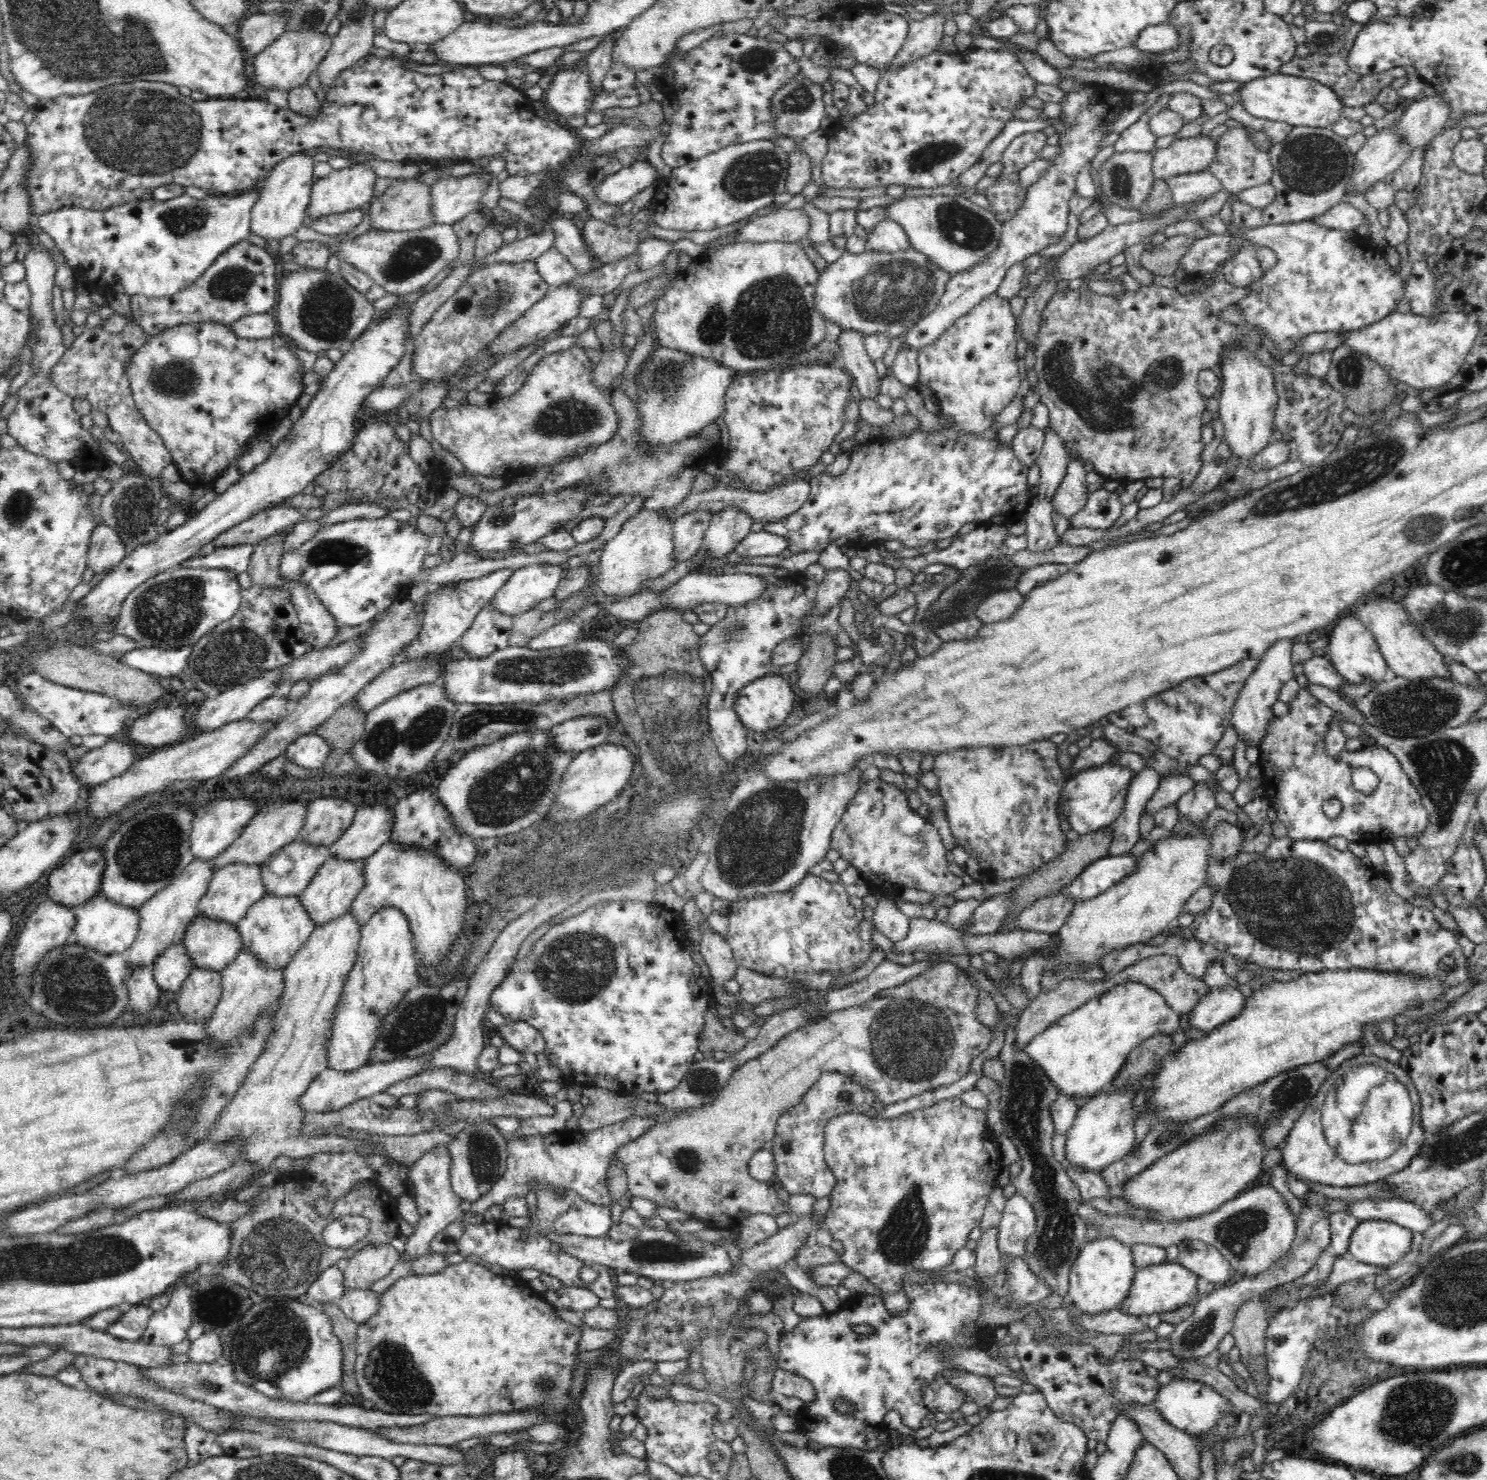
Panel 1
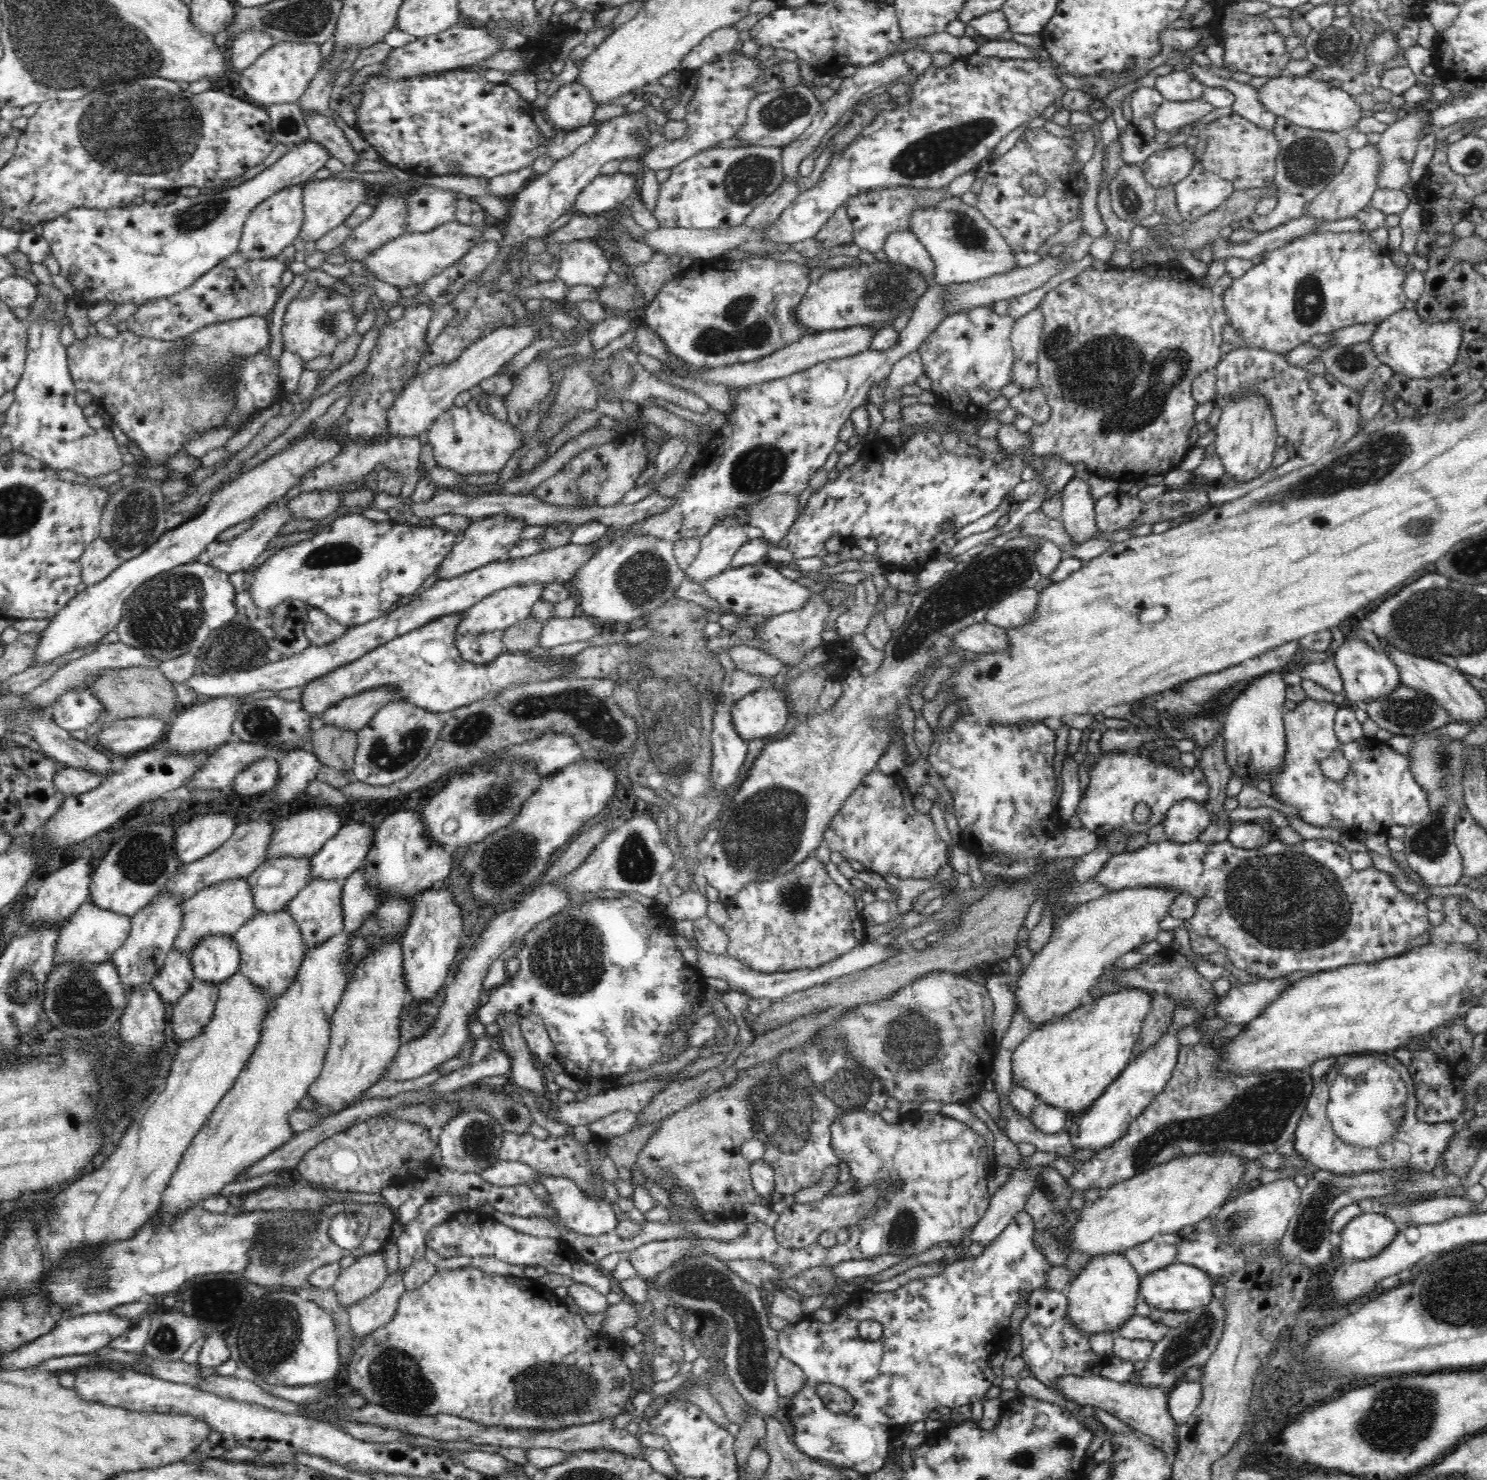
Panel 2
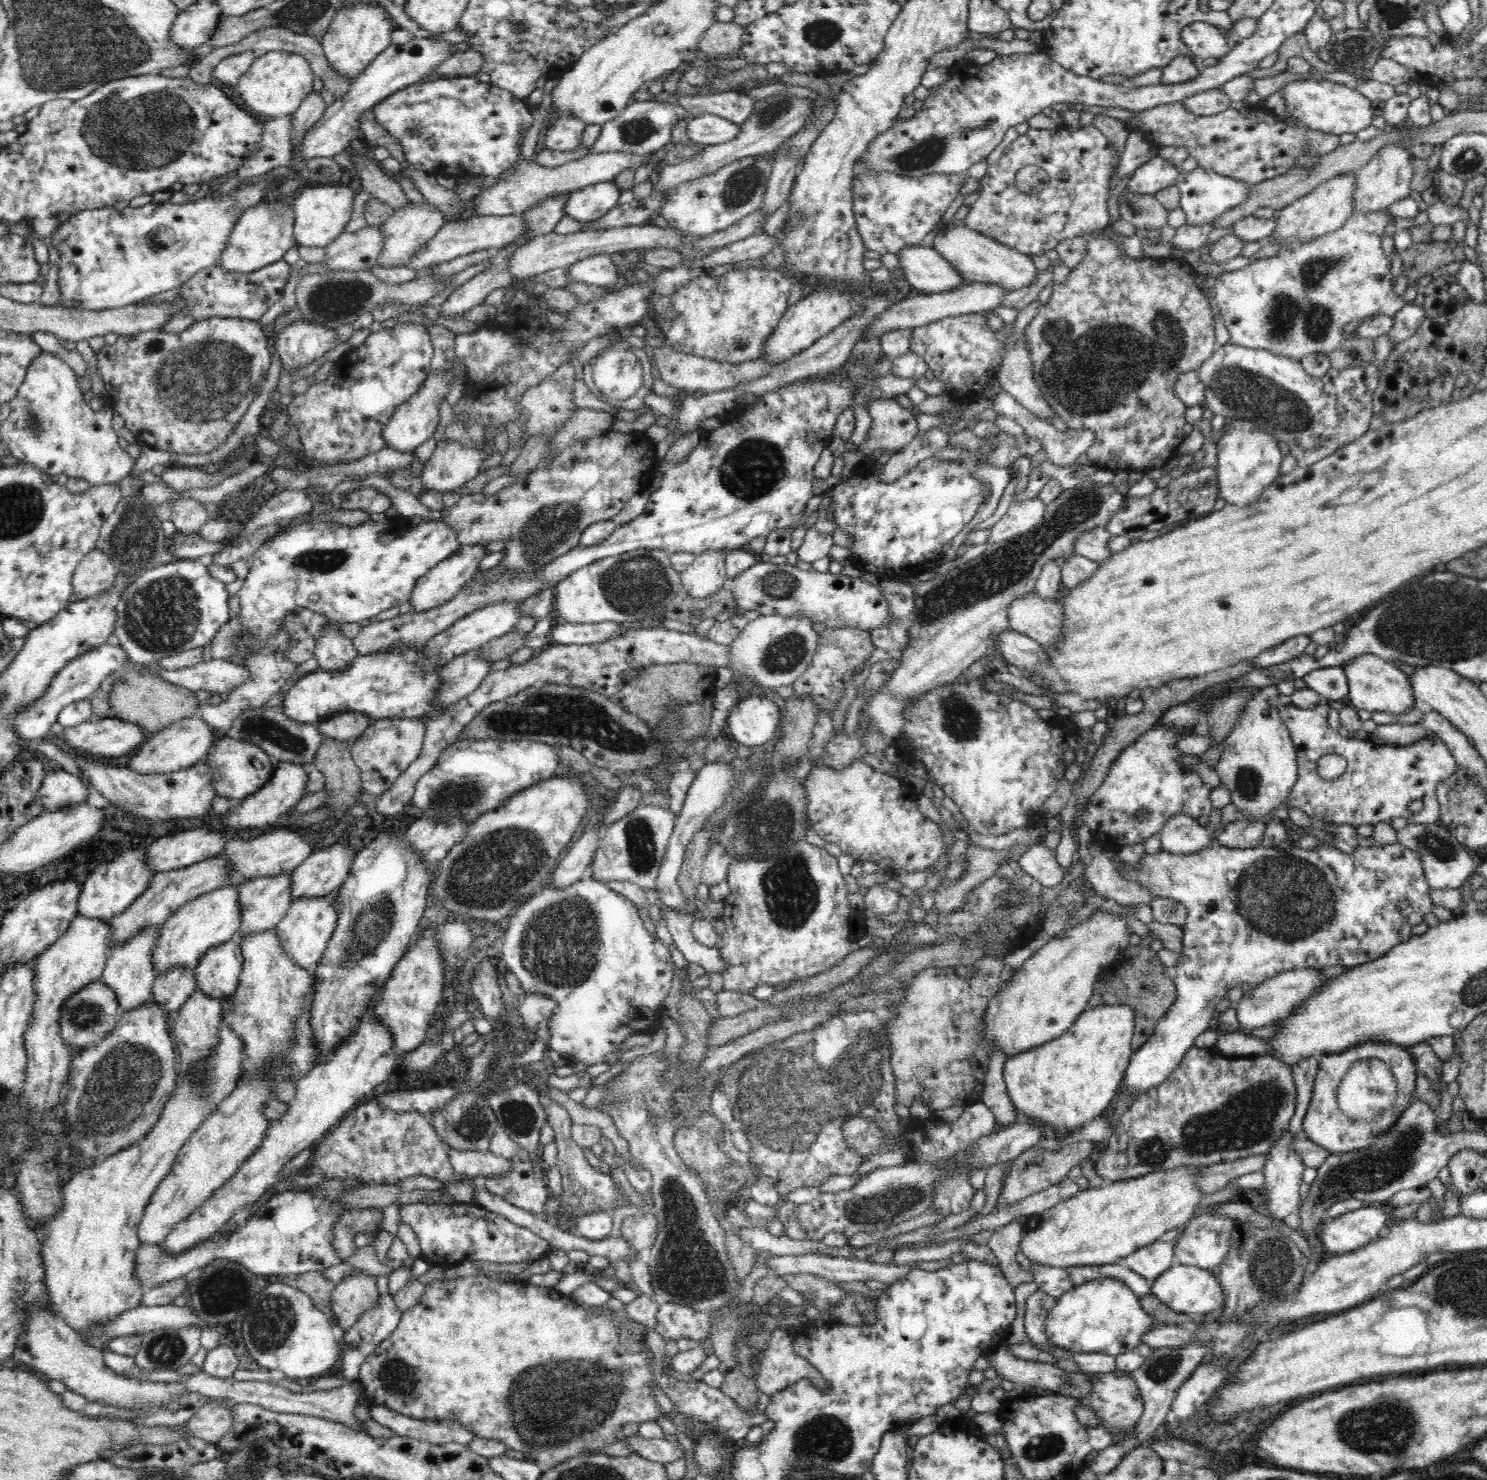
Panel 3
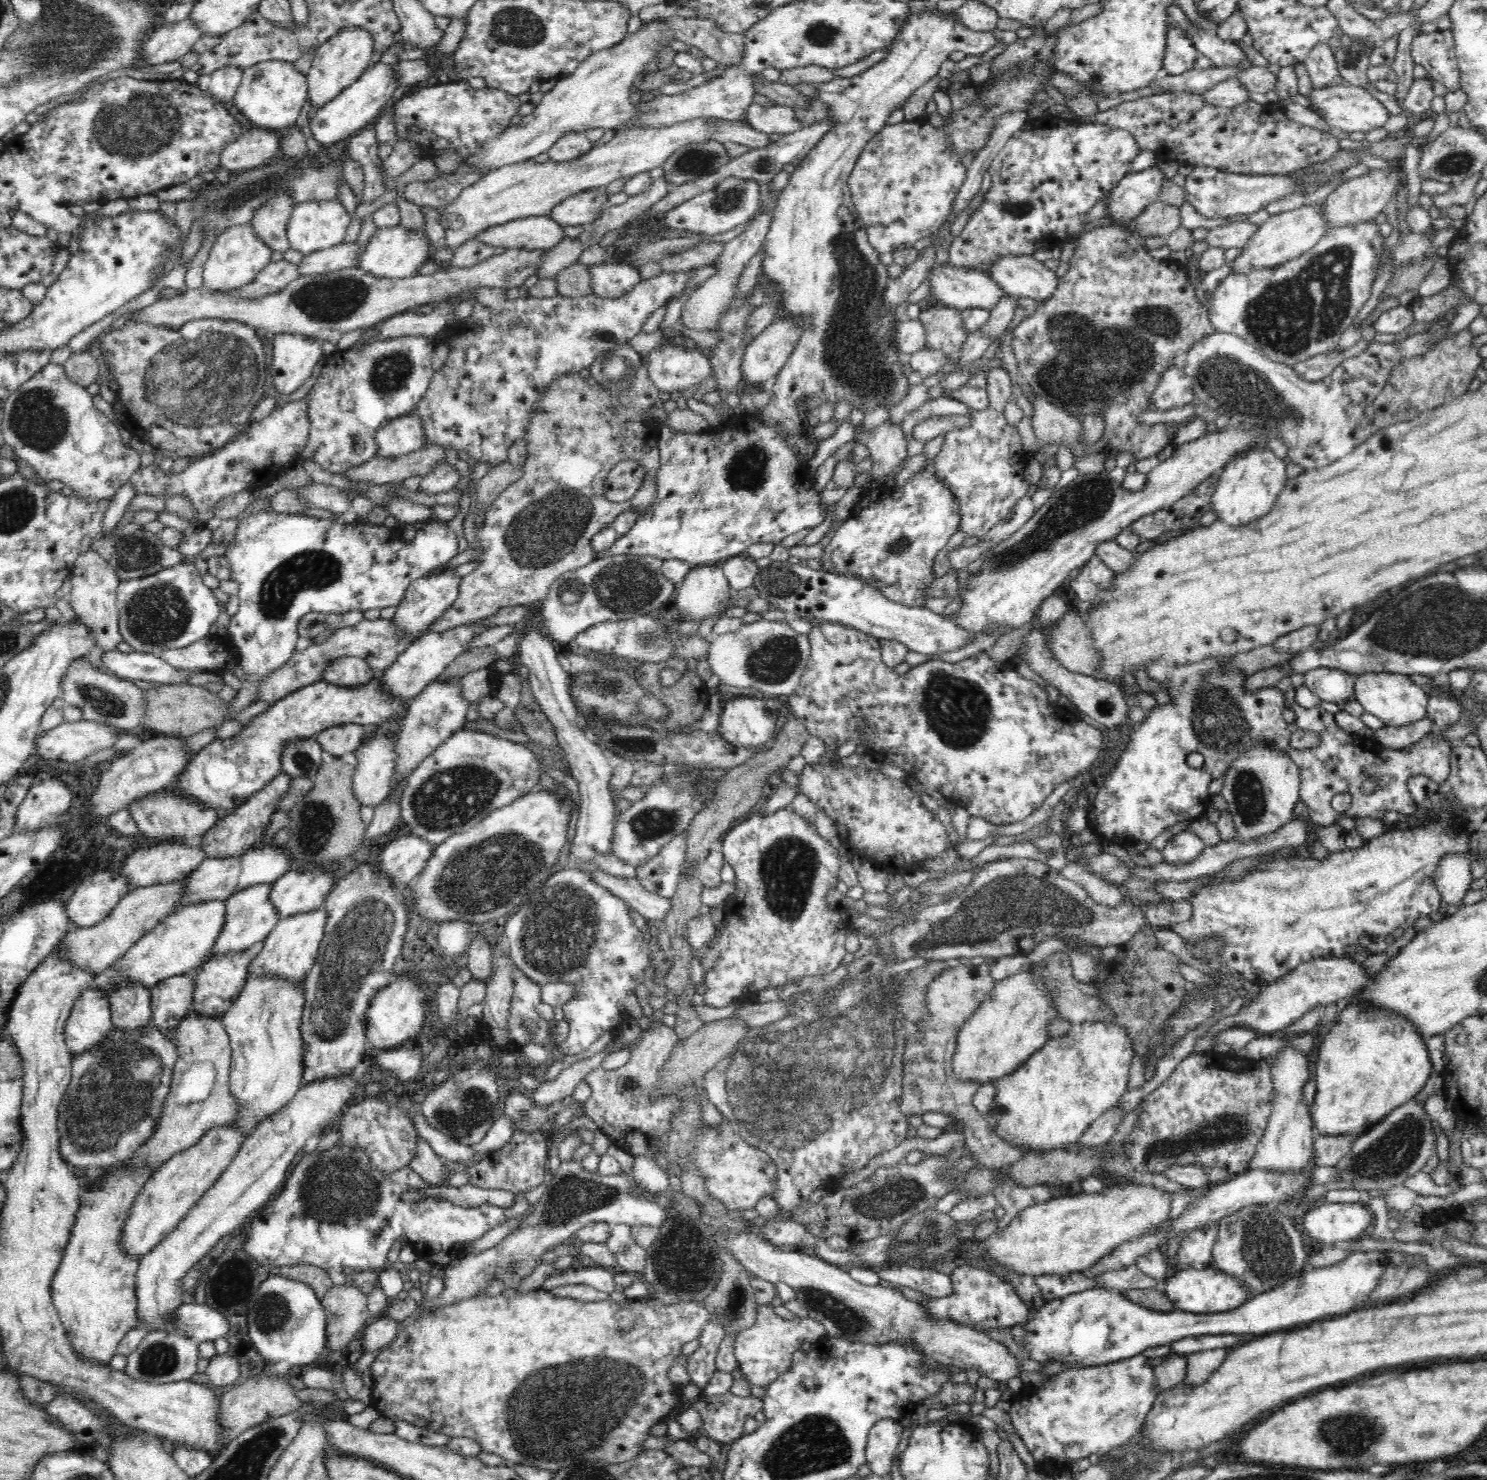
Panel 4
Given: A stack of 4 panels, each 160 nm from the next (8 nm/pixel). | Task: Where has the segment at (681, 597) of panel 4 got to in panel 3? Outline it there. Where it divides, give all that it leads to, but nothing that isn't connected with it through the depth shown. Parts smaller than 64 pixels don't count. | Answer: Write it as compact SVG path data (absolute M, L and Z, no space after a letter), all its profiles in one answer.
M708 549L695 557L694 562L680 573L683 589L693 598L712 598L719 588L725 586L726 556L728 550Z

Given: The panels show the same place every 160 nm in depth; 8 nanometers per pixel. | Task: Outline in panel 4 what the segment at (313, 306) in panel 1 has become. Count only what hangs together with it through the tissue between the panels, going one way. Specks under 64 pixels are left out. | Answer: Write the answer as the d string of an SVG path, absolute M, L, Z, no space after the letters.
M280 333L273 336L270 370L279 394L292 394L310 378L318 360L325 358L322 344L302 334Z

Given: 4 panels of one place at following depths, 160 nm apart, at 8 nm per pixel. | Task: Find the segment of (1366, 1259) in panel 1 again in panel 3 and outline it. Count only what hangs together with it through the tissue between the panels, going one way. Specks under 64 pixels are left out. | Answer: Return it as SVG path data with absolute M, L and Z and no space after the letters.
M1366 1205L1326 1220L1322 1224L1322 1232L1318 1232L1319 1240L1334 1255L1360 1250L1385 1233L1389 1216L1388 1211Z

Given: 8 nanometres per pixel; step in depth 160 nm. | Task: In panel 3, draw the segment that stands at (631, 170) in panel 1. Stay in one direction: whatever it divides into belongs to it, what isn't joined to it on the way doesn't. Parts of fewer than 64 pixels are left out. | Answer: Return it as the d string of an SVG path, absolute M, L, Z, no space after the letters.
M614 181L599 182L572 191L564 206L564 214L583 223L598 220L618 204L621 191Z

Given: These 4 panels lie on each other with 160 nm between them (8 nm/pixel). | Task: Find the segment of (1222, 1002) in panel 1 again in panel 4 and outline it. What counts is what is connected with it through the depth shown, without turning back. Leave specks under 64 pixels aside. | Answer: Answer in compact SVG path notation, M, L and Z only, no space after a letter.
M1330 958L1329 960L1317 959L1299 965L1297 968L1294 968L1294 970L1292 970L1292 972L1290 972L1290 974L1288 974L1286 977L1280 978L1276 982L1270 982L1270 984L1262 987L1260 993L1256 995L1253 994L1252 998L1245 1002L1238 1014L1234 1014L1234 1016L1228 1016L1228 1018L1219 1020L1215 1026L1212 1027L1212 1029L1210 1029L1205 1035L1197 1040L1193 1051L1190 1053L1204 1054L1205 1052L1212 1051L1212 1045L1215 1043L1216 1034L1226 1029L1233 1029L1234 1027L1253 1028L1254 1030L1258 1030L1260 1034L1276 1035L1294 1021L1301 1019L1304 1014L1310 1012L1310 1010L1313 1008L1325 1008L1328 1006L1328 1004L1337 1002L1337 1000L1342 998L1351 999L1355 996L1355 992L1366 986L1370 980L1372 980L1372 978L1370 978L1368 972L1366 972L1362 964L1348 958Z

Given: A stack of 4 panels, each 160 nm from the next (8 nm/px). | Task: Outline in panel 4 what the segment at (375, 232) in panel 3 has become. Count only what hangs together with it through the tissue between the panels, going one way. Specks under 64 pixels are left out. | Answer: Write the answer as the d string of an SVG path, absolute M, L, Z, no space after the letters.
M342 241L330 248L306 255L303 262L298 265L298 271L300 275L310 276L358 267L365 251L366 247L360 247L356 241L352 243Z

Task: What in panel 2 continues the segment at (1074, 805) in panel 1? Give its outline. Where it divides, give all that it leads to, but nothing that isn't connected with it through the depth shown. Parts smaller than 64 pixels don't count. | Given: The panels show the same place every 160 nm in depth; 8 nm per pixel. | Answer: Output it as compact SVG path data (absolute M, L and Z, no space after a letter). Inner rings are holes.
M1127 751L1103 755L1089 770L1090 782L1079 800L1076 813L1083 827L1099 837L1106 836L1110 831L1128 831L1130 836L1146 833L1153 826L1162 823L1166 812L1177 802L1186 799L1196 800L1207 806L1209 801L1209 785L1204 774L1195 769L1183 768L1175 771L1166 765L1155 764L1152 758L1139 755L1136 751ZM1138 802L1145 802L1151 808L1147 823L1134 820L1134 807Z

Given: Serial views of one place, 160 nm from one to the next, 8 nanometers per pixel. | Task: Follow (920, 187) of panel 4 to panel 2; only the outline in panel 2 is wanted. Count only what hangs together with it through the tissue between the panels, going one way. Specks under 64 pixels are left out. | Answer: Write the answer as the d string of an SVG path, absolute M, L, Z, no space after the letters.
M900 186L896 189L871 189L856 196L849 197L844 204L848 216L853 222L853 243L868 252L876 254L883 249L884 241L892 232L901 231L911 227L912 213L918 209L929 207L938 201L952 197L943 188L914 188Z

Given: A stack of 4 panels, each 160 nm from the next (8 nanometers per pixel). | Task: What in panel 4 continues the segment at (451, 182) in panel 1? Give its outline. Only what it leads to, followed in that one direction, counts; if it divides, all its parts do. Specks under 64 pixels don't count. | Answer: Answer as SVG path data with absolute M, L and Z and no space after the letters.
M402 223L377 229L359 263L360 269L376 276L388 278L402 278L418 274L420 266L427 263L429 247L431 246L426 233L408 229Z

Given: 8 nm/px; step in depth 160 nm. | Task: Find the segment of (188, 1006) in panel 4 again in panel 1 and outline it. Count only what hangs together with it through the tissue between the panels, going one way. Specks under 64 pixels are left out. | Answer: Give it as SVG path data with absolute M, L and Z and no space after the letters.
M172 944L154 959L153 978L162 991L179 993L193 966L183 944Z

